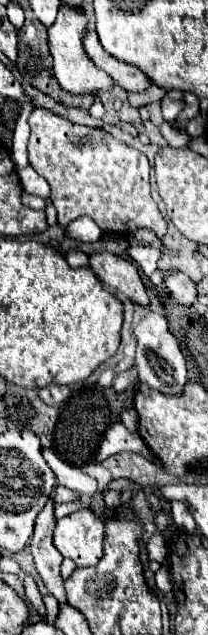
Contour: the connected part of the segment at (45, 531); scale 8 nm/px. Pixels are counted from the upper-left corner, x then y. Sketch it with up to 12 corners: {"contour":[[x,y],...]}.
{"contour":[[53,500],[35,520],[31,552],[47,590],[67,602],[53,546]]}

